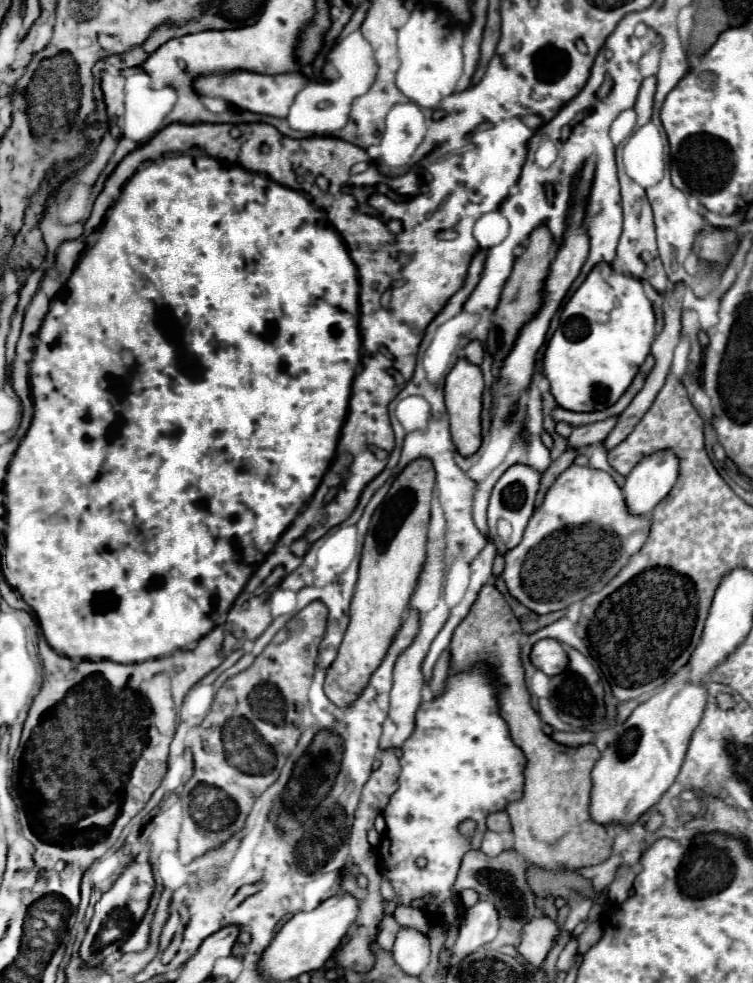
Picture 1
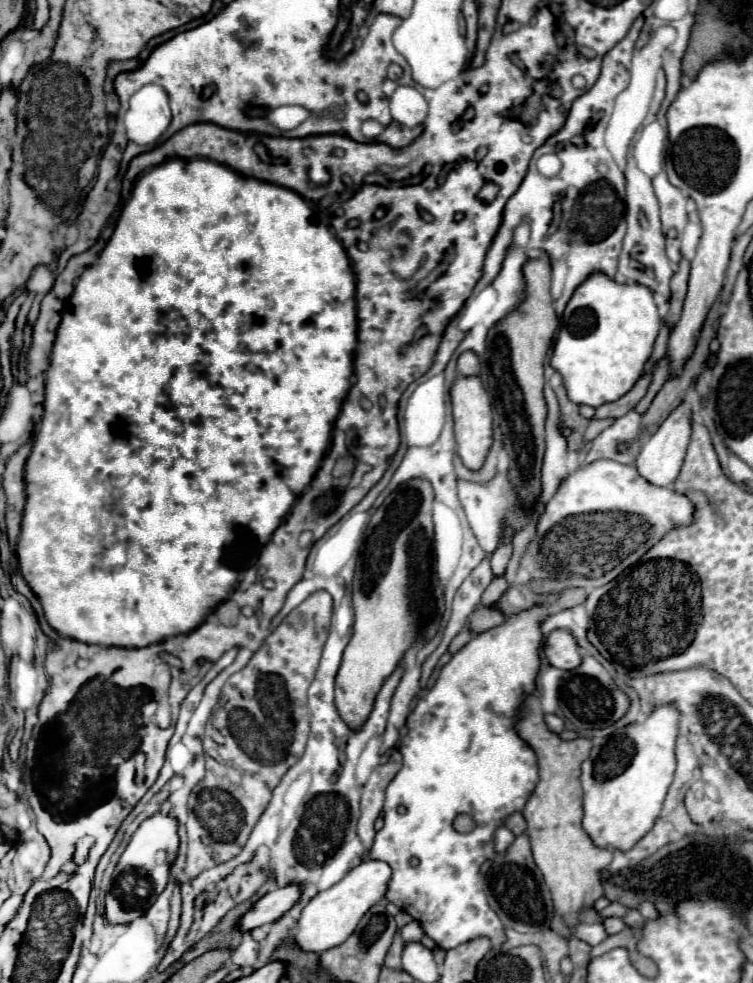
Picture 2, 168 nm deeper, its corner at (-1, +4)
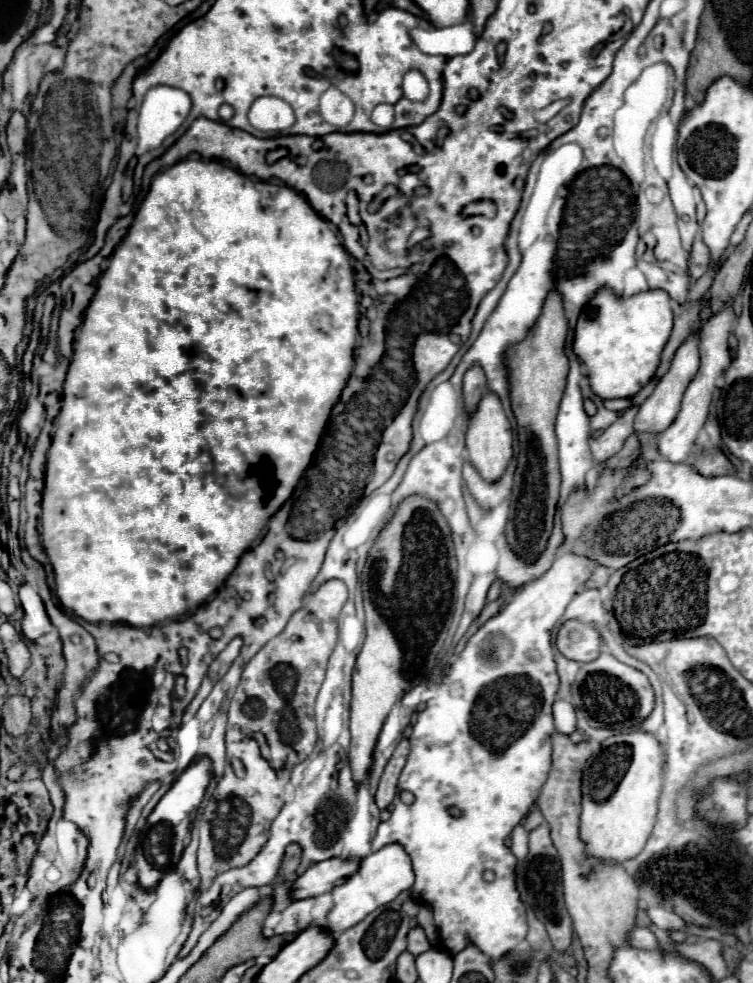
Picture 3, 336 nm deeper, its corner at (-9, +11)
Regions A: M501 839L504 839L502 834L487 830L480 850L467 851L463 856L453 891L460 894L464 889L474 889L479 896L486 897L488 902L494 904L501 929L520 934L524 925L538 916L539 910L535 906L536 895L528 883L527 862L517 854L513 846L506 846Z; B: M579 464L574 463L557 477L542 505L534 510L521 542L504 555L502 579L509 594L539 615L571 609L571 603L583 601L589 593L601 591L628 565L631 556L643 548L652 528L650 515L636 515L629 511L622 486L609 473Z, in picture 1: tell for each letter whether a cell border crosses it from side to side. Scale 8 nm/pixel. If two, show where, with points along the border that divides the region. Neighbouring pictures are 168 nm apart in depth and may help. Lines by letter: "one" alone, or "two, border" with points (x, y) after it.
A: two, border (505, 845), (494, 856), (489, 856), (479, 850)
B: one

